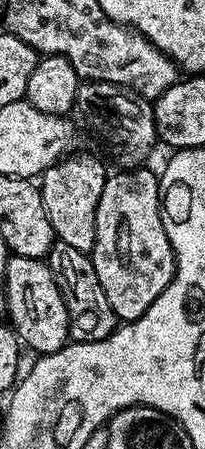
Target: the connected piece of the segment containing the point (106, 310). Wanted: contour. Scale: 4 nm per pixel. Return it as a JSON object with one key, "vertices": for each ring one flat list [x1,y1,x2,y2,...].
{"vertices":[[57,241,48,253,47,262,63,293,63,301,67,305,69,337,72,342,103,341,112,331,117,330,119,326,117,314,115,309,111,309,111,301,107,301,107,293,103,293,103,285,99,285,99,273,95,273,93,260,86,252]]}

